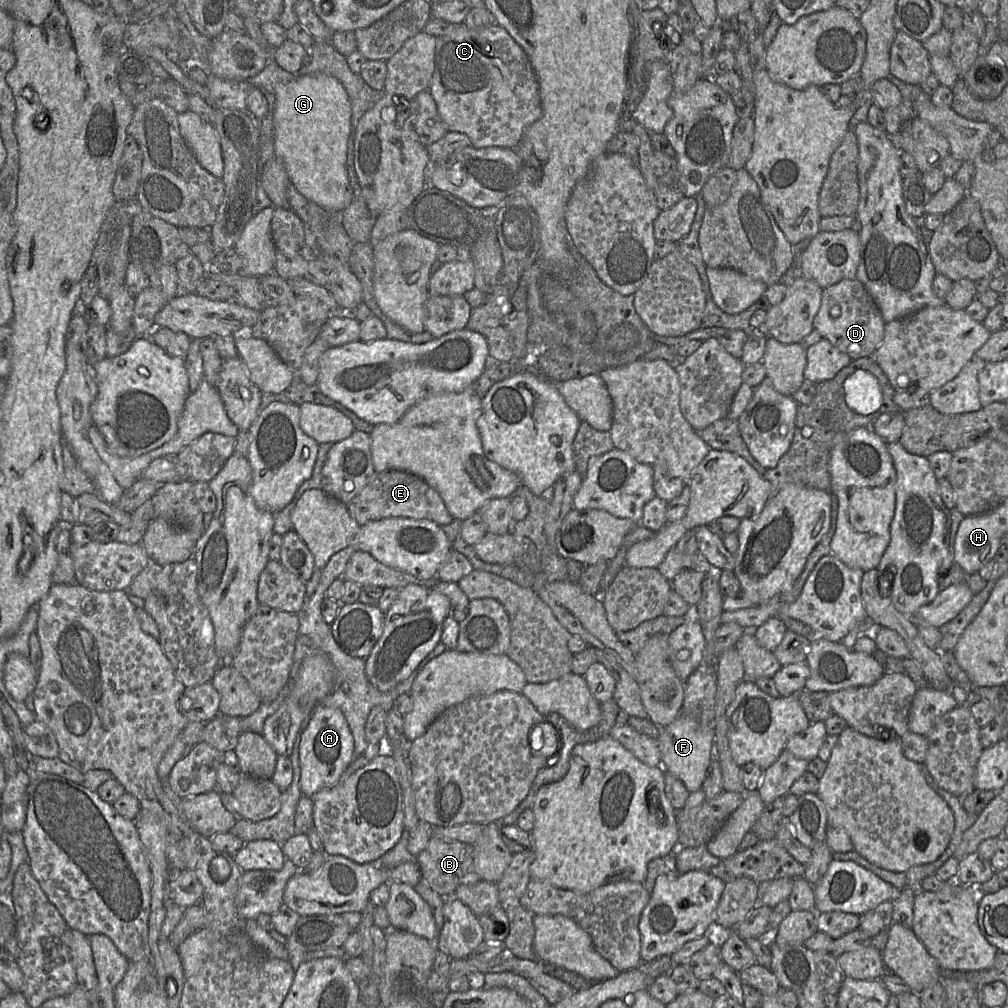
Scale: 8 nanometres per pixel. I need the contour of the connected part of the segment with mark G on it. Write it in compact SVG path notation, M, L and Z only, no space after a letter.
M322 73L296 76L290 82L278 85L274 96L274 150L290 182L308 201L331 212L343 212L353 199L346 170L351 103L343 85L336 78Z

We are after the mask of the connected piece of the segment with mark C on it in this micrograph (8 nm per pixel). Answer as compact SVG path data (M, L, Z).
M450 23L447 31L436 37L434 71L427 90L437 104L447 131L466 134L474 148L514 148L525 130L542 114L539 84L528 56L511 35L497 24L469 28L464 23Z

